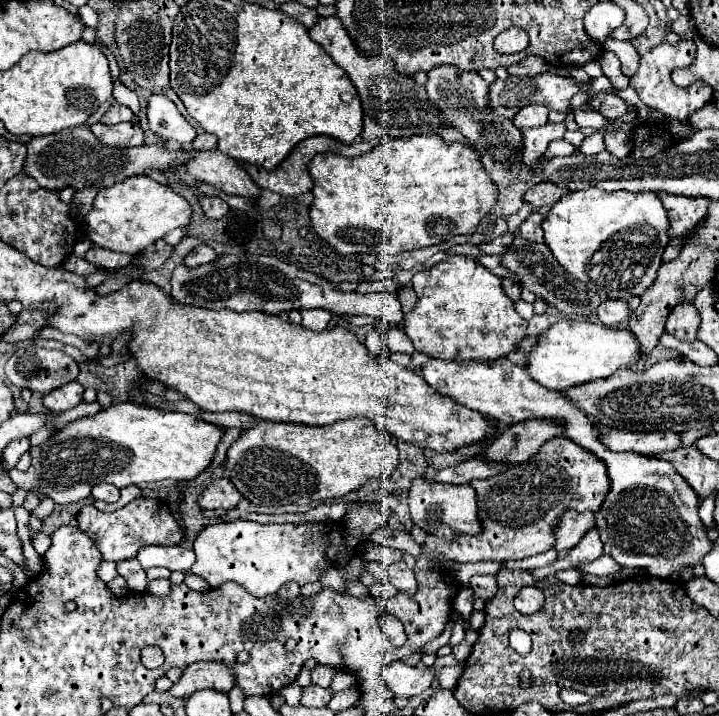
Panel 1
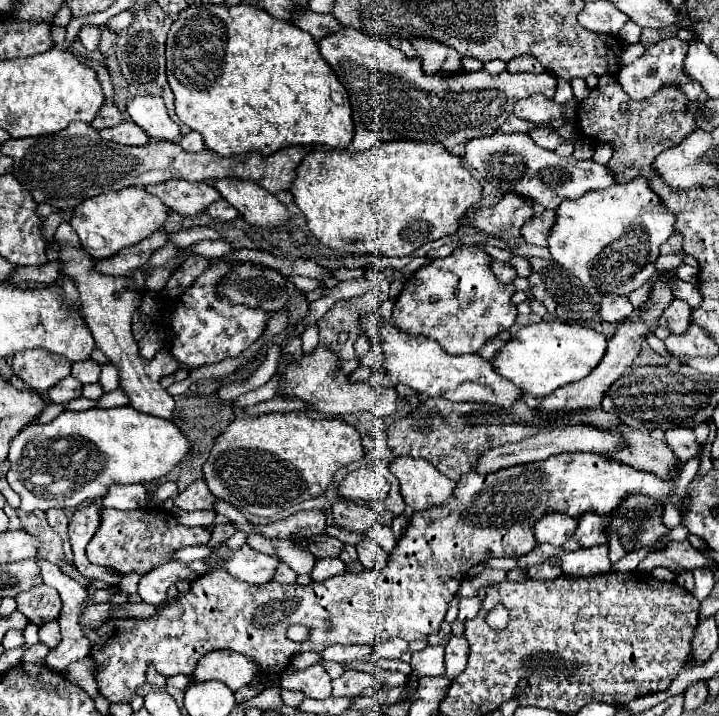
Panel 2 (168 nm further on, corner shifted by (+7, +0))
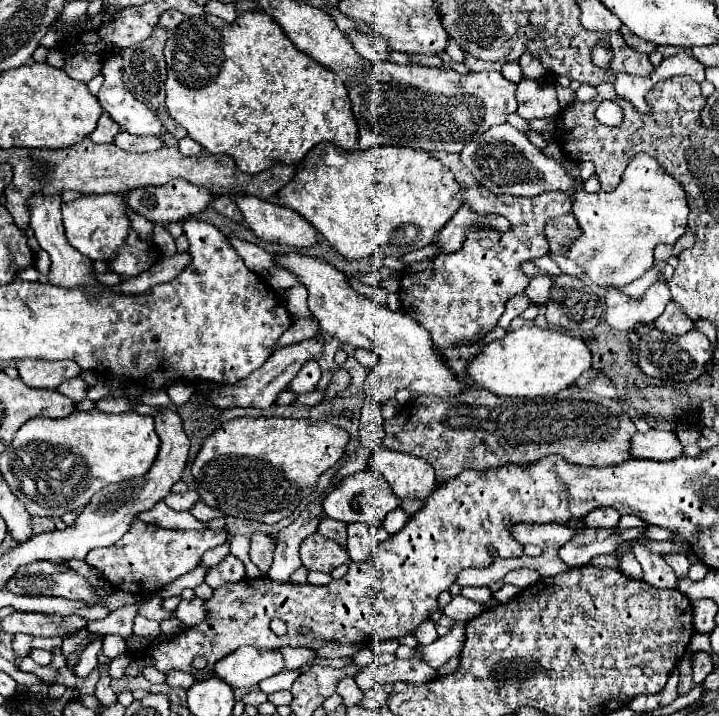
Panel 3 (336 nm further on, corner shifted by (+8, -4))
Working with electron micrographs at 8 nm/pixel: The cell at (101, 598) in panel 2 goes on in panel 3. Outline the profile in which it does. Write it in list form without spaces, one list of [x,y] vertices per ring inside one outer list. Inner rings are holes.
[[[15,635],[13,637],[13,651],[15,651],[15,667],[17,669],[19,669],[19,663],[23,661],[23,657],[29,655],[33,639],[35,637],[31,637],[31,635]]]

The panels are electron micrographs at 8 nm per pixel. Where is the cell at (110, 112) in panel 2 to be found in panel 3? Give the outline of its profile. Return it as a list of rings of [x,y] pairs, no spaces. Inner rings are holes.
[[[103,113],[103,115],[99,117],[99,123],[97,123],[95,131],[93,131],[89,137],[91,137],[95,143],[111,143],[113,137],[115,137],[119,131],[121,131],[121,127],[119,127],[107,113]]]

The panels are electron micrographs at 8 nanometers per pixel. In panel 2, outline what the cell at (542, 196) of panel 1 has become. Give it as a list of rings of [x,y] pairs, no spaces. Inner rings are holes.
[[[506,193],[496,205],[486,209],[472,209],[462,219],[462,225],[468,225],[480,233],[496,235],[502,239],[520,237],[520,227],[532,217],[534,205],[530,199],[524,199],[516,193]]]

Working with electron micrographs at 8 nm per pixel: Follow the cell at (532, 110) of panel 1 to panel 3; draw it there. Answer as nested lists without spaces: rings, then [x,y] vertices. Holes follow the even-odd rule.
[[[523,79],[517,85],[517,103],[517,113],[525,121],[555,117],[559,111],[555,83],[551,79]]]

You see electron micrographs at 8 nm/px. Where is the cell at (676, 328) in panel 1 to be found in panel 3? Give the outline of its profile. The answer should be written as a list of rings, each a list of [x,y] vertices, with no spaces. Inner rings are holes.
[[[669,301],[669,305],[665,307],[665,311],[657,317],[655,327],[671,333],[671,335],[685,335],[687,331],[693,329],[693,323],[689,321],[689,317],[679,309],[679,305],[675,301]]]

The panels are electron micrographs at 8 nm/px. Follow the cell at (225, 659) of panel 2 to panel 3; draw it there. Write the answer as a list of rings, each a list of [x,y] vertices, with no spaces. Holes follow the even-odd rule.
[[[241,647],[217,661],[213,675],[221,677],[231,689],[251,689],[279,671],[283,671],[281,651]]]

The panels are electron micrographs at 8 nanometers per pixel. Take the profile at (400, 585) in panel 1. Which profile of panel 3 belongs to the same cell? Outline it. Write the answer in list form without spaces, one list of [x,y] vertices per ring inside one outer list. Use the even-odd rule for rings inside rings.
[[[349,523],[347,525],[347,553],[351,557],[351,561],[355,563],[361,563],[361,561],[367,561],[377,545],[371,541],[371,531],[369,531],[369,525],[365,523]]]

